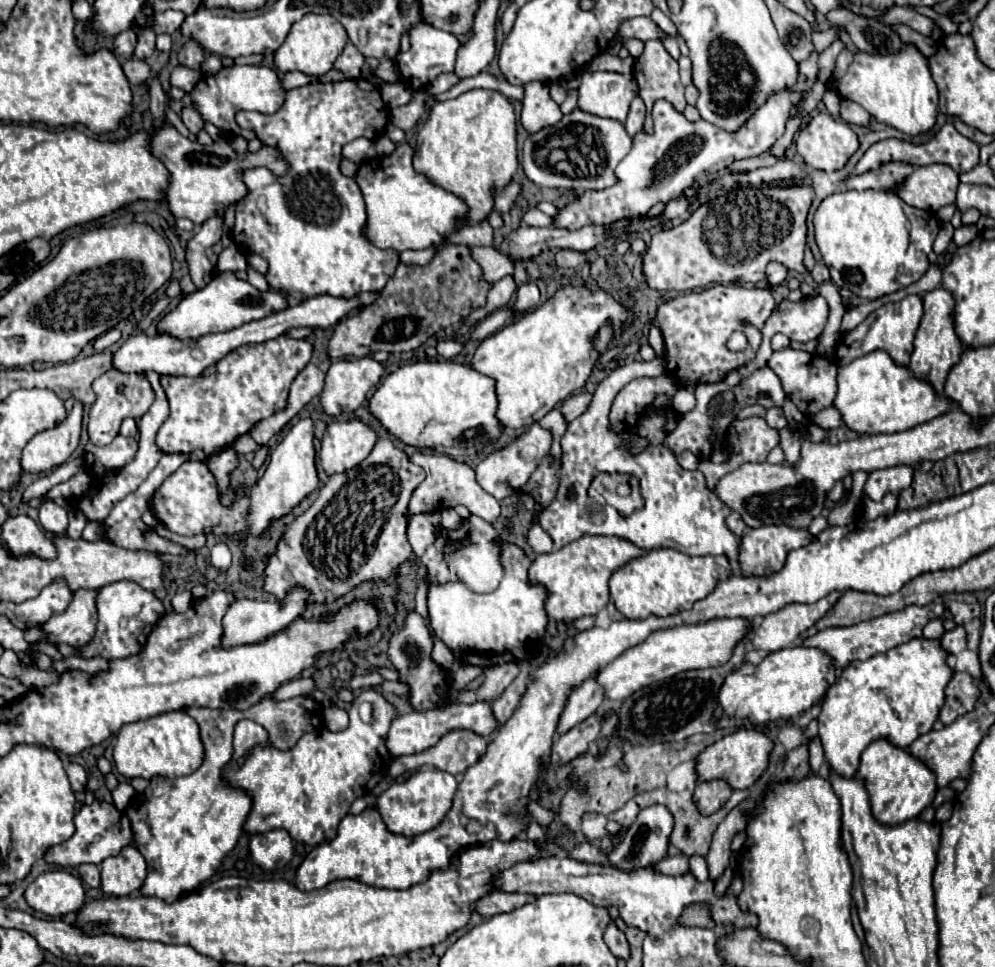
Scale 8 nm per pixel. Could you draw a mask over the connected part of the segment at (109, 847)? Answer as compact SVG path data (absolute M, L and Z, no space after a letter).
M96 799L92 805L84 805L74 815L74 827L76 827L76 831L68 841L64 841L60 845L54 845L52 849L48 849L48 853L44 853L46 863L60 865L60 867L78 867L82 863L98 865L106 857L118 855L124 845L132 843L128 817L122 811L118 811L114 805L104 803L100 799Z

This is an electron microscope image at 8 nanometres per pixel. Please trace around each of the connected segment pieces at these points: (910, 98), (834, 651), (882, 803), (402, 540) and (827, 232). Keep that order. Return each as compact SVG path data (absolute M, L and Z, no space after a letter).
M906 45L896 55L868 55L856 53L848 73L838 83L840 97L848 97L862 105L878 123L890 125L906 135L926 133L936 123L938 89L928 71L926 57L912 45Z
M934 601L930 605L924 605L924 607L918 607L918 605L910 605L910 607L904 607L902 611L894 611L894 613L886 613L882 617L876 617L876 619L870 619L870 621L862 621L858 625L850 625L850 627L832 627L832 629L822 629L818 631L816 635L812 637L806 637L800 641L800 645L804 647L816 647L820 651L824 651L826 655L830 655L832 659L832 667L842 671L844 667L850 665L850 661L864 661L868 657L874 657L876 653L884 653L896 645L902 645L902 643L908 643L910 639L916 639L916 637L922 637L922 627L940 617L944 613L944 605L940 601Z
M886 739L874 741L862 751L856 779L864 781L870 795L872 815L880 825L900 825L908 819L916 819L920 811L934 801L936 795L934 773L908 751L894 747Z
M378 439L372 453L354 469L332 475L320 489L314 505L288 527L278 543L278 549L266 561L264 589L278 599L284 599L290 589L306 589L310 603L334 603L364 581L386 579L392 569L404 563L412 555L412 547L406 539L408 525L408 501L412 491L424 479L424 471L410 463L408 455L396 447L390 439Z
M842 191L828 195L814 213L814 237L822 253L822 261L830 269L832 283L838 287L848 287L852 293L864 299L880 299L888 293L900 289L898 275L904 265L904 255L908 249L908 229L906 215L900 205L900 197L886 191Z

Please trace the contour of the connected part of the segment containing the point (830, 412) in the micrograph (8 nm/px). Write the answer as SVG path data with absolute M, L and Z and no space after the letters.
M828 407L828 409L820 411L818 415L814 415L814 423L816 423L818 427L822 427L822 429L832 429L832 427L844 425L840 413L838 413L834 407Z

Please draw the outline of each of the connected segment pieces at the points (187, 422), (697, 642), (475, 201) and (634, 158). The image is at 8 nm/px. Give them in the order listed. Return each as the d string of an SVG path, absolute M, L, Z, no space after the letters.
M280 335L272 341L234 349L198 377L162 377L160 381L170 401L170 417L158 431L158 447L164 453L192 453L194 449L202 449L206 455L218 453L220 449L228 447L236 437L248 433L258 421L270 417L274 411L286 405L290 383L294 381L298 371L302 371L308 365L310 357L312 345L306 339L290 339Z
M736 617L736 619L712 619L698 625L680 625L656 631L644 643L624 651L616 661L600 669L596 681L602 685L606 699L622 701L632 693L636 693L638 689L648 687L654 681L674 677L676 673L724 665L730 659L734 645L742 639L748 627L750 627L748 619Z
M472 89L456 99L440 101L430 109L424 127L418 131L414 169L460 197L468 205L464 223L484 221L494 207L496 189L504 189L518 169L516 159L516 115L510 101L498 91Z
M788 89L772 95L736 133L726 133L702 119L692 123L668 101L656 101L652 111L654 133L640 131L632 139L630 153L616 167L616 185L602 191L584 191L580 197L560 207L552 217L554 227L576 231L586 225L606 225L620 221L622 217L634 219L646 215L656 201L668 203L684 189L706 181L718 171L724 171L732 161L762 155L784 133L788 111L792 105L798 105L800 99L802 97L798 93Z

